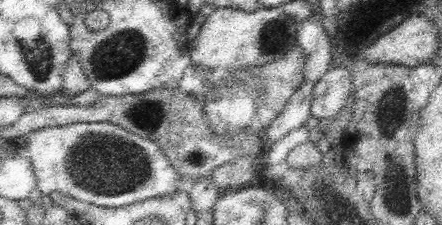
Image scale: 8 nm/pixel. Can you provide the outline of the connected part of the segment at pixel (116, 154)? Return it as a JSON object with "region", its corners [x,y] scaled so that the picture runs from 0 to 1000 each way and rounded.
{"region":[[[172,542],[149,560],[95,560],[43,631],[43,684],[70,716],[81,836],[95,871],[145,858],[186,898],[229,920],[283,920],[335,880],[376,871],[405,844],[407,778],[367,667],[337,613],[299,596],[251,542]]]}

